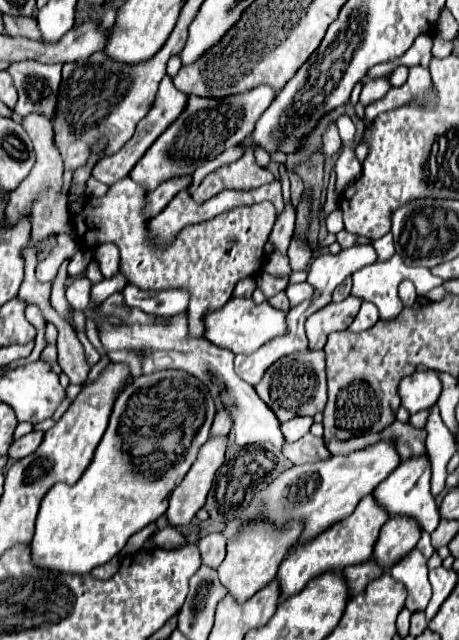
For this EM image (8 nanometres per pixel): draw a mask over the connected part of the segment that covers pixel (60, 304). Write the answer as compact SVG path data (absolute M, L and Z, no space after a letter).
M70 259L65 260L60 266L57 276L55 280L52 282L52 290L50 295L50 303L52 308L60 314L60 316L68 316L68 308L70 308L70 304L68 304L68 300L66 300L64 286L66 286L66 280L68 280L67 275L67 267L70 262Z

